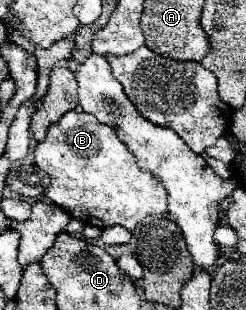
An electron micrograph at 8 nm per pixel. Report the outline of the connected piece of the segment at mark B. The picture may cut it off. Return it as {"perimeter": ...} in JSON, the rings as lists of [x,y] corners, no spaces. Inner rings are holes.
{"perimeter":[[[67,112],[63,118],[49,126],[47,136],[43,142],[35,146],[35,164],[37,168],[45,170],[51,178],[51,184],[45,192],[45,196],[61,206],[69,216],[81,220],[83,224],[91,224],[97,228],[109,228],[113,224],[119,224],[127,228],[129,232],[135,230],[135,226],[149,214],[163,214],[167,212],[167,192],[165,188],[147,172],[141,170],[135,164],[133,154],[127,150],[127,146],[117,138],[115,130],[101,124],[93,114],[87,112]]]}

